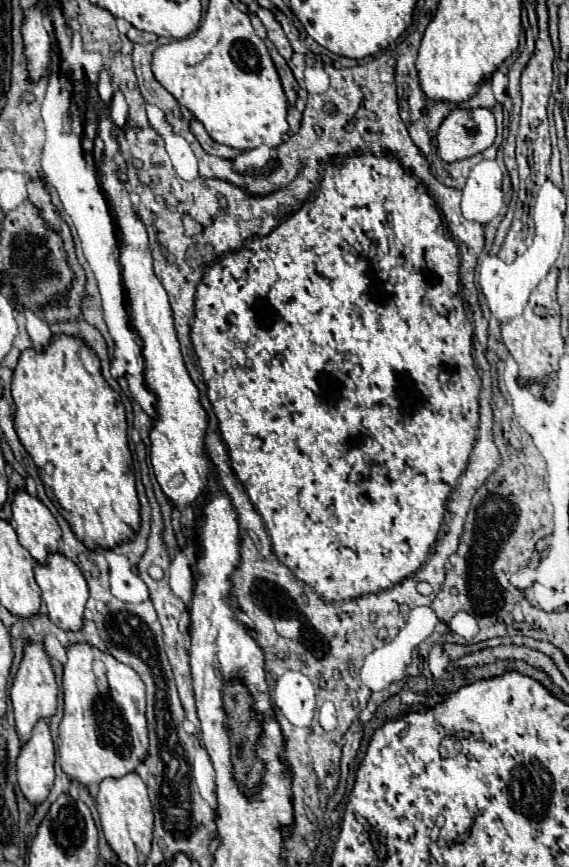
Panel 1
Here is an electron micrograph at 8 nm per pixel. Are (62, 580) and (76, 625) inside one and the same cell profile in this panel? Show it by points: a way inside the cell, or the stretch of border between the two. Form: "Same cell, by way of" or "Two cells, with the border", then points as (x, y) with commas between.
Same cell, by way of (63, 597), (61, 613)

